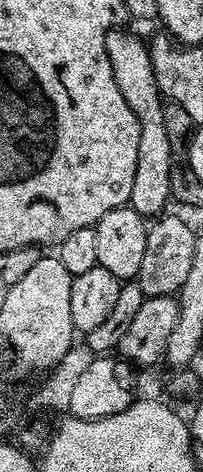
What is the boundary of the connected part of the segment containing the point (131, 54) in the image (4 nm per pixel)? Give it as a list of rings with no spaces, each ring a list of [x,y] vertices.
[[[115,30],[106,36],[108,58],[112,62],[112,74],[116,74],[116,86],[120,86],[120,94],[124,94],[124,102],[132,106],[132,114],[140,122],[140,146],[136,149],[136,174],[132,181],[132,194],[129,207],[134,208],[142,216],[154,218],[163,211],[165,204],[171,203],[170,171],[172,170],[172,150],[168,146],[168,133],[164,127],[164,97],[158,90],[158,83],[152,70],[152,58],[145,39],[137,40],[127,30]]]

